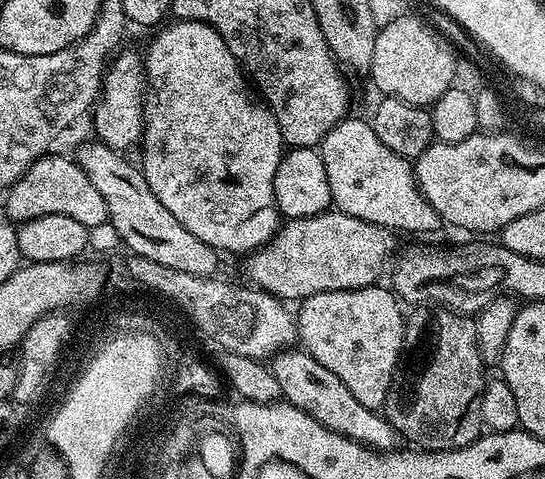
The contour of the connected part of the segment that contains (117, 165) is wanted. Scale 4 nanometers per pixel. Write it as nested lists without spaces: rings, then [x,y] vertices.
[[[97,139],[90,140],[80,147],[77,160],[85,175],[89,175],[89,183],[101,191],[101,199],[105,199],[107,208],[107,220],[117,227],[117,235],[121,235],[123,245],[131,248],[134,256],[153,259],[153,263],[198,277],[216,276],[219,273],[220,254],[209,243],[197,239],[193,231],[185,231],[185,227],[181,227],[181,223],[177,223],[177,219],[165,211],[161,199],[157,199],[149,183],[145,183],[140,166],[130,165],[120,150],[110,149]]]

